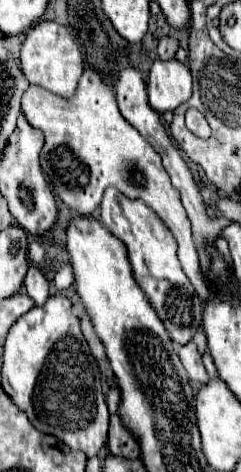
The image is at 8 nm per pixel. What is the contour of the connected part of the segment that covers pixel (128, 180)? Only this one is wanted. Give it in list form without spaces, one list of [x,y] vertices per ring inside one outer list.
[[[85,70],[81,80],[79,80],[79,88],[77,88],[73,98],[61,98],[57,94],[51,94],[49,90],[41,90],[37,86],[29,86],[25,90],[25,94],[23,94],[21,108],[23,108],[29,124],[33,128],[39,128],[43,132],[43,136],[45,136],[45,146],[41,150],[41,168],[43,168],[45,176],[49,178],[51,186],[57,190],[59,198],[75,214],[81,214],[81,216],[91,216],[93,214],[93,210],[101,204],[105,188],[109,188],[109,186],[117,188],[127,198],[141,198],[165,222],[165,226],[173,232],[173,236],[175,236],[175,240],[179,244],[181,266],[183,266],[185,274],[189,276],[191,284],[195,286],[199,298],[205,300],[207,298],[207,290],[205,290],[205,282],[201,280],[199,256],[197,256],[197,248],[195,248],[193,236],[191,236],[191,222],[187,218],[185,208],[181,206],[179,192],[171,186],[169,174],[161,166],[159,154],[141,138],[141,134],[133,126],[129,126],[129,122],[125,122],[125,118],[121,118],[115,94],[109,90],[109,86],[105,86],[101,82],[101,78],[93,70]]]

